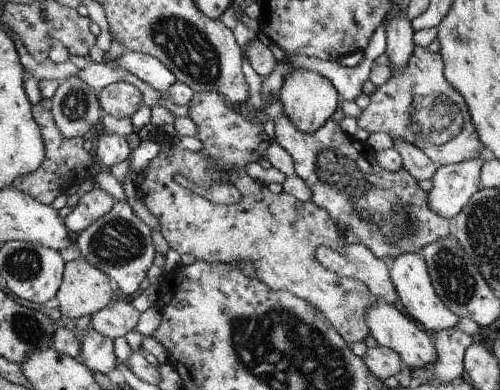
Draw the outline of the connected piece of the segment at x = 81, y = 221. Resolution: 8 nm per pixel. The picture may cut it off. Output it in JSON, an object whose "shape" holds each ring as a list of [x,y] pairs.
{"shape":[[[95,187],[80,198],[75,208],[65,211],[63,220],[69,231],[76,236],[108,214],[114,206],[114,197],[106,190]]]}

